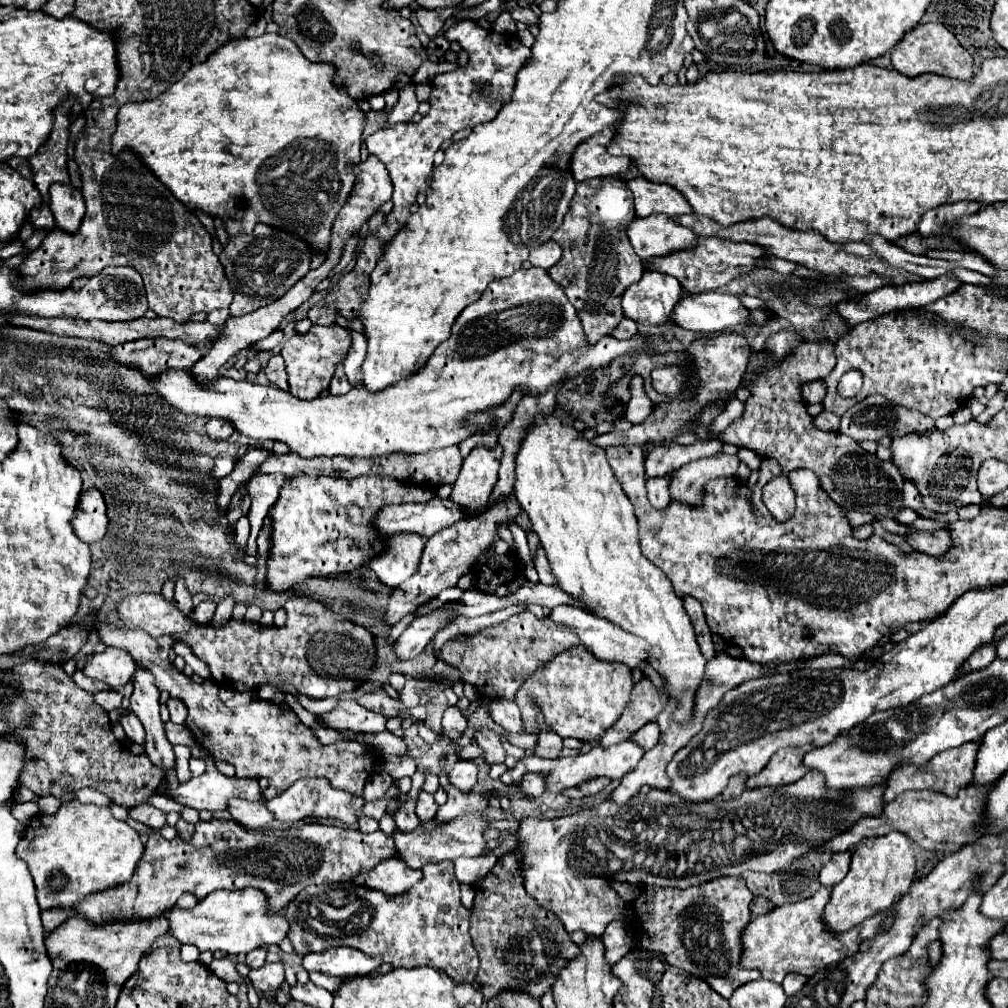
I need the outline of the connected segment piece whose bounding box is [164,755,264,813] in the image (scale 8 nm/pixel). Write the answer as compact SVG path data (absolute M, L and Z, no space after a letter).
M206 757L206 771L200 777L192 777L188 783L180 783L178 789L164 789L164 795L176 799L178 803L184 803L186 807L194 807L198 811L208 809L212 813L226 811L228 801L242 797L252 803L264 803L264 797L260 793L260 785L256 779L238 779L238 777L226 777L216 769L214 759Z

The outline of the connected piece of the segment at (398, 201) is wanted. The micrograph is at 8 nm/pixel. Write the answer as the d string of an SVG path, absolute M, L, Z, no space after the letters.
M460 21L446 31L446 37L450 41L458 41L462 49L468 51L468 65L436 75L432 81L430 113L422 117L420 123L396 123L366 137L368 151L390 171L394 183L392 203L396 207L412 207L418 193L430 191L434 153L446 139L452 139L452 135L460 129L488 123L498 115L498 111L512 99L516 75L532 53L516 35L482 29L474 21Z

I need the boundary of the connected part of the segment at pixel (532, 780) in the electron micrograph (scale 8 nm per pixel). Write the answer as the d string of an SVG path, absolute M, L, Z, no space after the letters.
M538 775L524 777L524 781L520 783L520 789L522 789L528 797L538 797L538 795L544 793L544 777L538 777Z

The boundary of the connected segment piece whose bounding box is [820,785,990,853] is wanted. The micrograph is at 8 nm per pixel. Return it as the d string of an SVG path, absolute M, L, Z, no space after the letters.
M966 785L960 789L958 797L942 797L942 793L926 793L926 791L906 791L900 793L894 801L886 803L880 815L866 815L858 819L852 827L836 833L830 841L826 841L820 849L828 853L842 853L854 849L866 837L888 835L890 831L904 833L910 841L930 853L952 853L966 843L974 841L974 833L970 835L970 827L978 821L978 813L982 813L982 801L986 801L986 793L990 789L974 789L974 785Z

